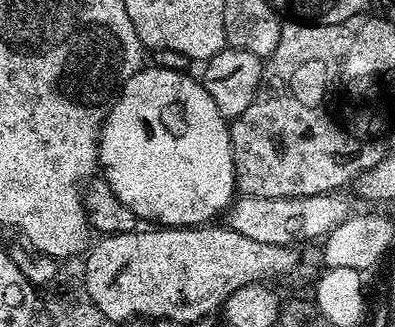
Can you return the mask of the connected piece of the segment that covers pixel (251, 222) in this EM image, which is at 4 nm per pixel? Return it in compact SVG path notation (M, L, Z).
M329 192L301 198L240 196L233 201L227 211L226 226L227 229L238 232L242 236L250 236L250 240L258 240L260 244L295 247L296 242L312 242L315 238L323 240L335 226L350 217L348 202L342 195L343 193L340 192Z

